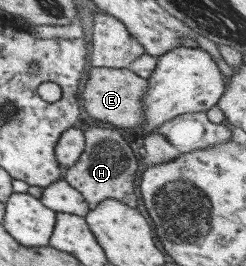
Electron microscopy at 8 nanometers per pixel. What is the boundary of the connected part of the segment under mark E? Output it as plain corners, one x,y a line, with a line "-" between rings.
128,67
121,69
90,68
85,78
86,80
77,92
82,119
103,121
117,128
135,127
145,122
141,96
147,88
147,79
135,75

